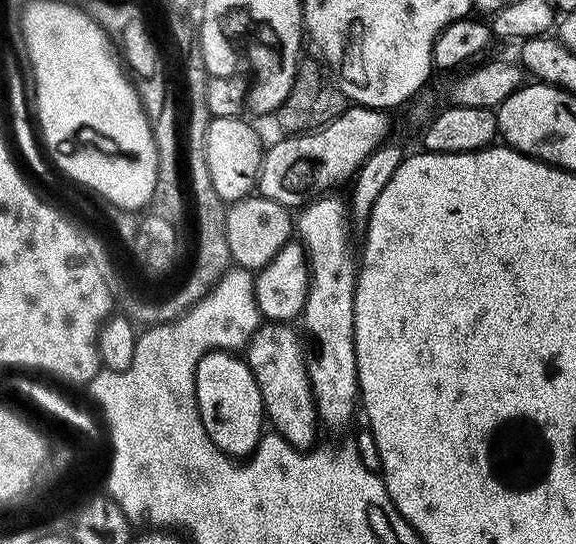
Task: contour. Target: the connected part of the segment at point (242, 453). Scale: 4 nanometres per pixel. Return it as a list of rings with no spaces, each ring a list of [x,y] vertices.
[[[208,350],[205,356],[201,356],[195,369],[195,399],[201,416],[201,424],[209,440],[213,440],[213,444],[222,454],[227,454],[236,460],[246,460],[255,453],[265,433],[261,388],[257,388],[257,380],[253,372],[238,353],[229,350]]]

